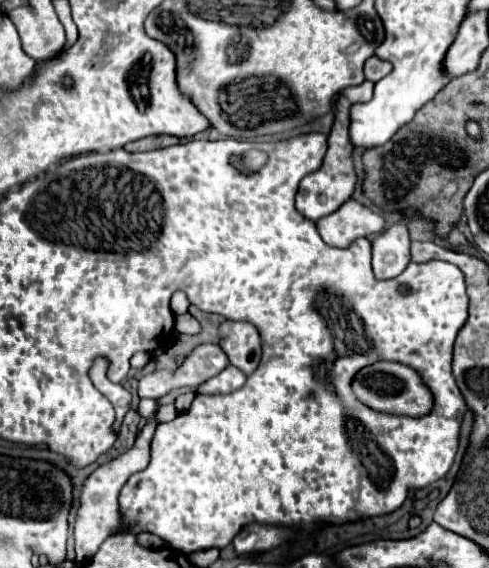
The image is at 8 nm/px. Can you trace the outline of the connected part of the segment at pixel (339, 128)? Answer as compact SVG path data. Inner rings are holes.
M365 80L365 84L357 84L351 88L343 88L339 92L339 98L335 102L335 122L331 128L331 134L327 138L329 148L327 154L323 158L323 164L319 170L315 170L313 174L307 174L301 184L299 184L299 192L297 192L297 200L295 200L295 208L299 210L299 214L303 214L305 218L317 222L319 218L335 212L345 200L349 200L349 196L353 194L355 188L355 170L353 170L353 160L351 160L351 152L353 146L349 144L349 108L355 102L369 102L373 96L373 82Z

